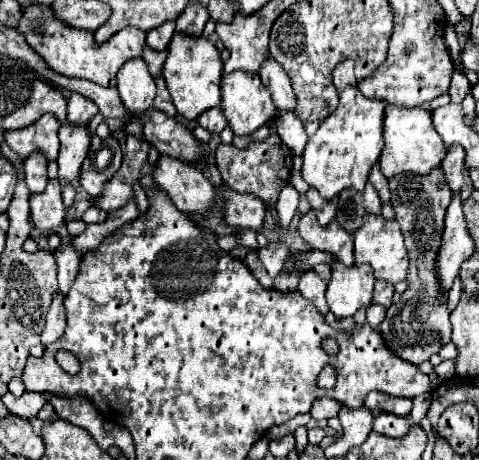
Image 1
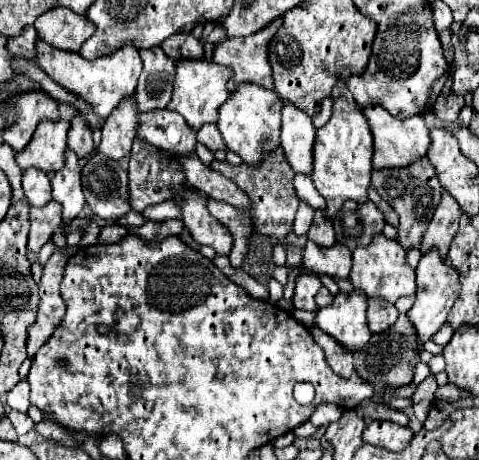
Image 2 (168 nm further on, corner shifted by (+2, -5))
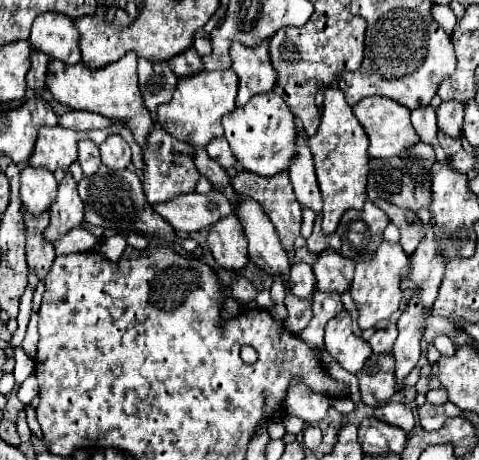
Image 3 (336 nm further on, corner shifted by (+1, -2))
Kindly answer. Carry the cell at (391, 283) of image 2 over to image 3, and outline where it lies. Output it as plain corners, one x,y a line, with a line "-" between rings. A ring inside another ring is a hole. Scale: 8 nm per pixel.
381,242
381,246
377,248
377,254
371,258
371,262
359,262
355,266
355,278
351,284
351,298
357,306
359,318
357,324
361,330
373,328
383,320
389,320
391,314
399,308
401,304
401,288
397,286
401,274
405,272
405,266
409,266
409,256
401,250
399,244
391,244
391,242

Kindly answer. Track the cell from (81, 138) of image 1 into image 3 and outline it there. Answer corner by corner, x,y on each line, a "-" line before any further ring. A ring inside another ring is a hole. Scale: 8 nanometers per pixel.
67,172
59,184
57,202
51,206
51,224
43,232
47,242
55,242
63,234
67,234
73,226
83,224
83,202
77,194
77,184
73,176

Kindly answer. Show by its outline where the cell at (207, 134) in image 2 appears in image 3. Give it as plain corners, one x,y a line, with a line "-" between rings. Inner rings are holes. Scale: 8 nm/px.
215,138
207,146
207,152
221,166
225,166
225,168
233,168
235,166
235,156
233,156
233,152
231,152
231,148
229,148
229,144
227,144
225,138

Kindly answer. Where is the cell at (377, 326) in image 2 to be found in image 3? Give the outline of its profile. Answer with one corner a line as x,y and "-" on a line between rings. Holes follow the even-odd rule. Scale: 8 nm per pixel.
391,322
391,324
387,324
385,328
375,330
375,334
369,338
369,346
373,348
375,354
391,352
395,338
397,338
397,326

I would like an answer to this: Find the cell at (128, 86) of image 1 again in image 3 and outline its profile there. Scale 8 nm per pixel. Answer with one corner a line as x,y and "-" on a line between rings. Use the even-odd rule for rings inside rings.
109,136
101,146
101,162
109,170
123,170
131,164
131,148
121,136

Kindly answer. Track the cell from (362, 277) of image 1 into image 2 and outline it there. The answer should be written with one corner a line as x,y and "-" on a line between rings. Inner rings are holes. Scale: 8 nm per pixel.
340,291
328,307
316,311
314,323
346,349
354,351
364,347
372,335
366,321
366,309
368,297
362,291

